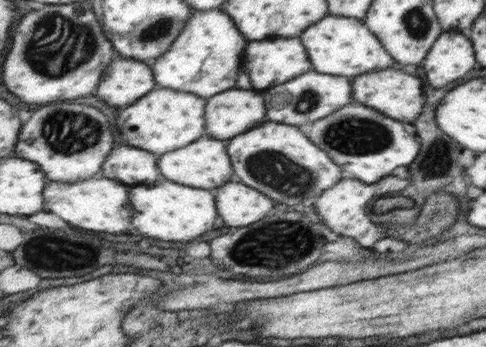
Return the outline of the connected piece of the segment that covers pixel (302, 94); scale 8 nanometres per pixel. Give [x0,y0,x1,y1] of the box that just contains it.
[266,71,352,127]

